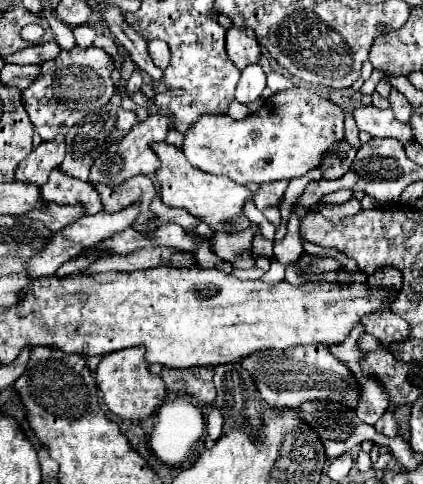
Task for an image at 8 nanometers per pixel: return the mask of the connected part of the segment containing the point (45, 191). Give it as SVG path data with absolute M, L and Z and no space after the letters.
M54 169L48 183L40 187L40 195L44 201L54 201L58 205L81 205L84 207L84 215L94 215L102 211L100 195L92 185L68 177L58 169Z

